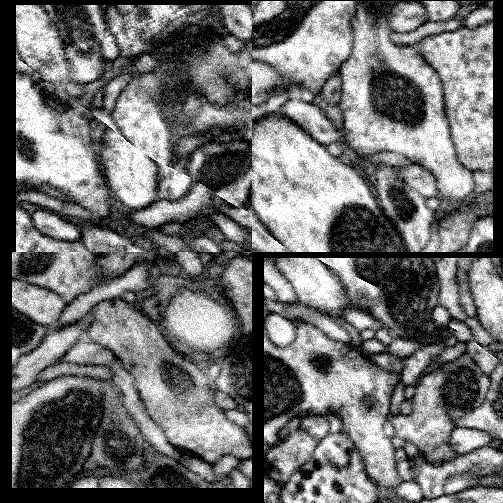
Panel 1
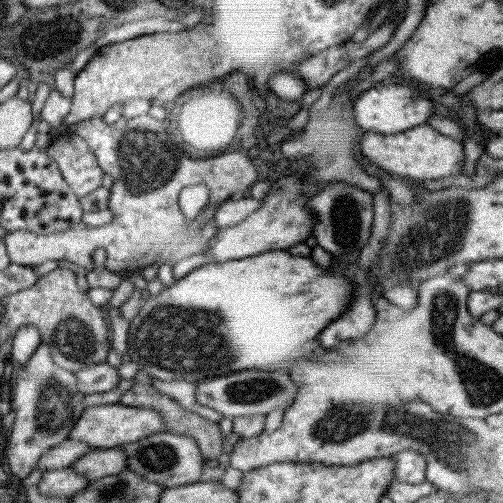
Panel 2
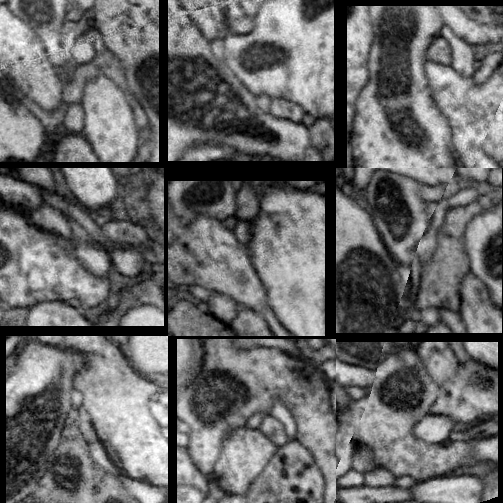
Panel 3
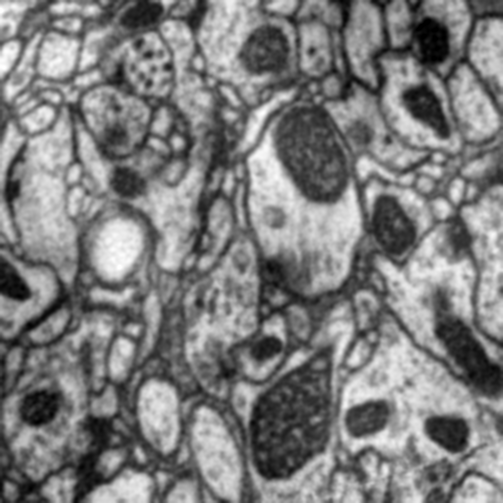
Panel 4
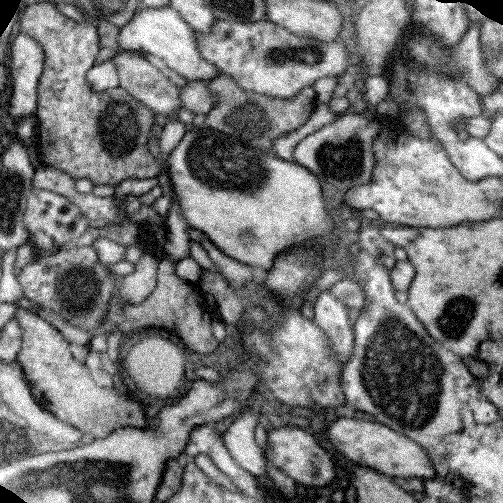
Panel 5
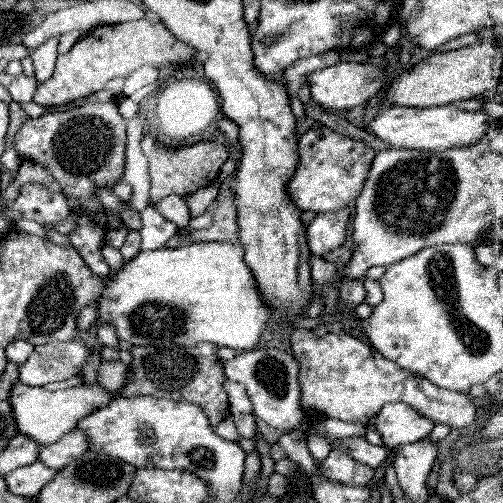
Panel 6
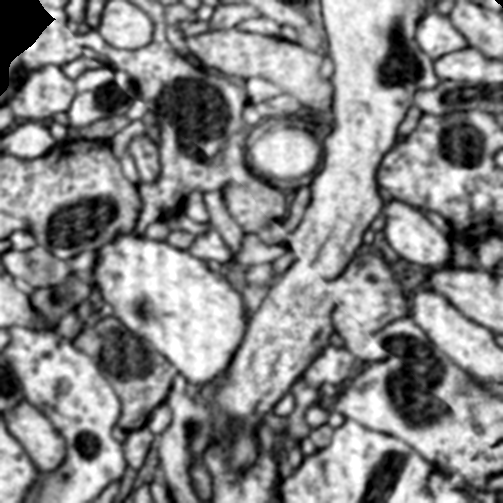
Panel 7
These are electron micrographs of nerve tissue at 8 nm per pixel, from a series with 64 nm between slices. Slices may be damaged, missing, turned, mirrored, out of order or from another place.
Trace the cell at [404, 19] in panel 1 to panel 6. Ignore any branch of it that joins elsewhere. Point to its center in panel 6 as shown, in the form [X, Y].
[413, 462]

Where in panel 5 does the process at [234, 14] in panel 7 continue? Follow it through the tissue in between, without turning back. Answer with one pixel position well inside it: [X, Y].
[8, 348]

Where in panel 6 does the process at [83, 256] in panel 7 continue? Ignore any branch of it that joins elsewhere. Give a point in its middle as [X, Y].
[87, 317]

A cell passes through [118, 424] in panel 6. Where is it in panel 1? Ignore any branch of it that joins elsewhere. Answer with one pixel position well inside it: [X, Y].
[488, 244]

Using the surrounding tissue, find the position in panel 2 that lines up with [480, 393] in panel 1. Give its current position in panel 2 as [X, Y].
[68, 362]

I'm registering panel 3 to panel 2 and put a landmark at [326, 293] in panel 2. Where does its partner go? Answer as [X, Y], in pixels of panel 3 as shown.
[271, 194]

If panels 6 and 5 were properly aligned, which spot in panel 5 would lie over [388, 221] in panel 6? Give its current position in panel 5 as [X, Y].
[387, 345]

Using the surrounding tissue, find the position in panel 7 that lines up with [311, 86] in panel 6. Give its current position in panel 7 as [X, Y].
[398, 220]

